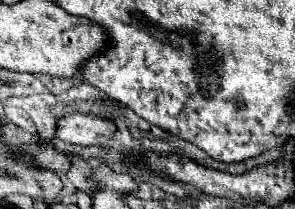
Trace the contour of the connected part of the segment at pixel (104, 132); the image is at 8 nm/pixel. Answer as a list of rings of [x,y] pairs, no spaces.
[[[74,113],[58,119],[56,123],[56,137],[80,147],[106,145],[114,137],[114,133],[116,133],[116,125],[96,115]]]

